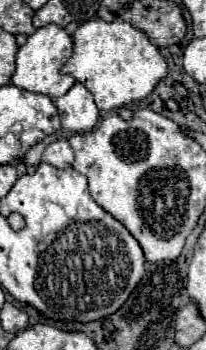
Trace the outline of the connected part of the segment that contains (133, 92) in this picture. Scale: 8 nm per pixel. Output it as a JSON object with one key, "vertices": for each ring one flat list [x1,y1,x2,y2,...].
{"vertices":[[100,18,88,20,78,26,72,38,74,54,62,70,72,74,92,92,100,110,116,110,124,104,146,98,168,74,168,64,158,46,148,40,146,32,128,22,104,22]]}

